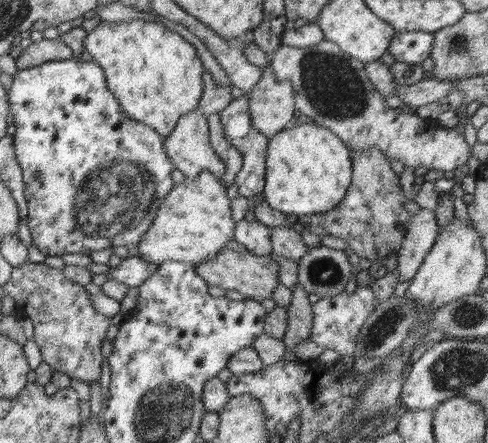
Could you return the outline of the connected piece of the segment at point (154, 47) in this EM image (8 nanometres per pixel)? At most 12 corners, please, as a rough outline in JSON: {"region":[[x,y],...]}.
{"region":[[102,21],[84,49],[126,115],[167,137],[205,69],[161,22]]}

